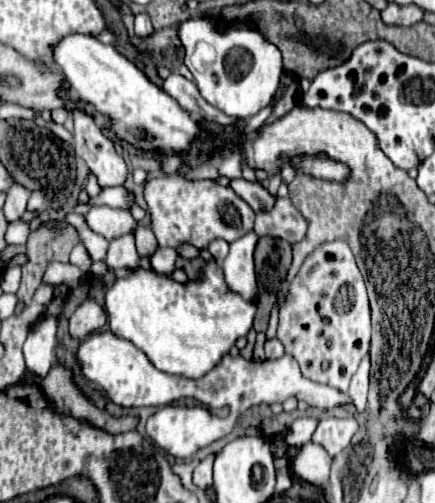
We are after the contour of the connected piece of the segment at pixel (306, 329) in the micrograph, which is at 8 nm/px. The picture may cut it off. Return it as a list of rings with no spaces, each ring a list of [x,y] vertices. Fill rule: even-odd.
[[[343,239],[317,247],[305,259],[299,273],[291,281],[291,285],[285,293],[285,303],[279,309],[277,339],[283,343],[285,353],[295,357],[295,361],[301,367],[303,377],[317,381],[317,383],[337,387],[341,391],[347,391],[349,381],[355,375],[361,359],[369,353],[369,337],[371,337],[369,299],[367,299],[363,275],[355,263],[351,247]]]

